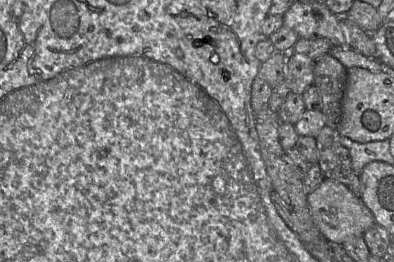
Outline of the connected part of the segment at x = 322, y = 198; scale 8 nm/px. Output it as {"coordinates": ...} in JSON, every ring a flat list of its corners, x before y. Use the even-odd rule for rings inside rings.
{"coordinates":[[324,179,316,189,308,193,307,201,316,227,330,244,343,244,347,239,362,236,376,223,360,196,334,180]]}

